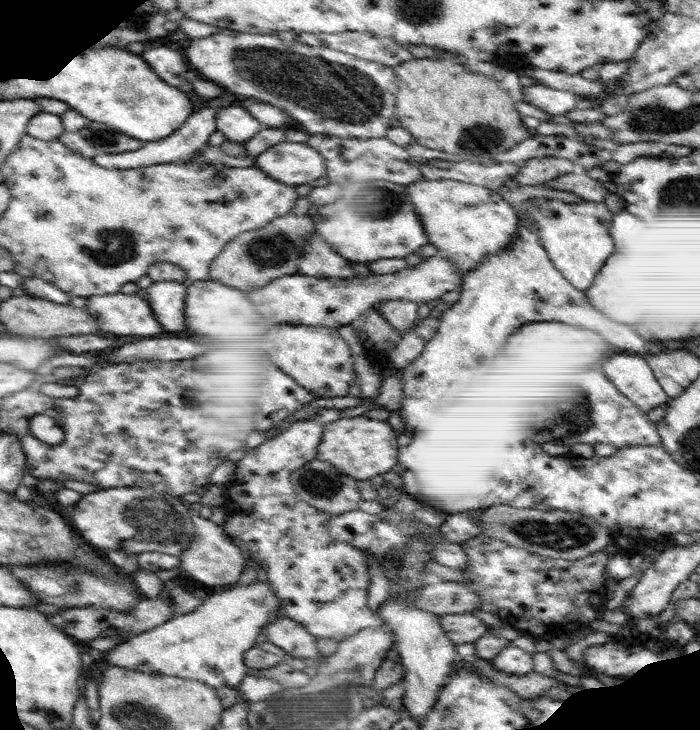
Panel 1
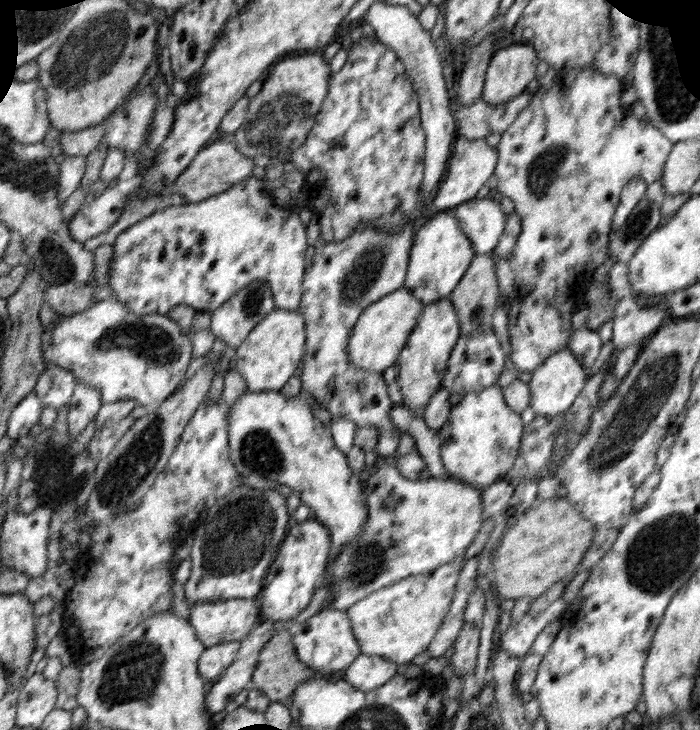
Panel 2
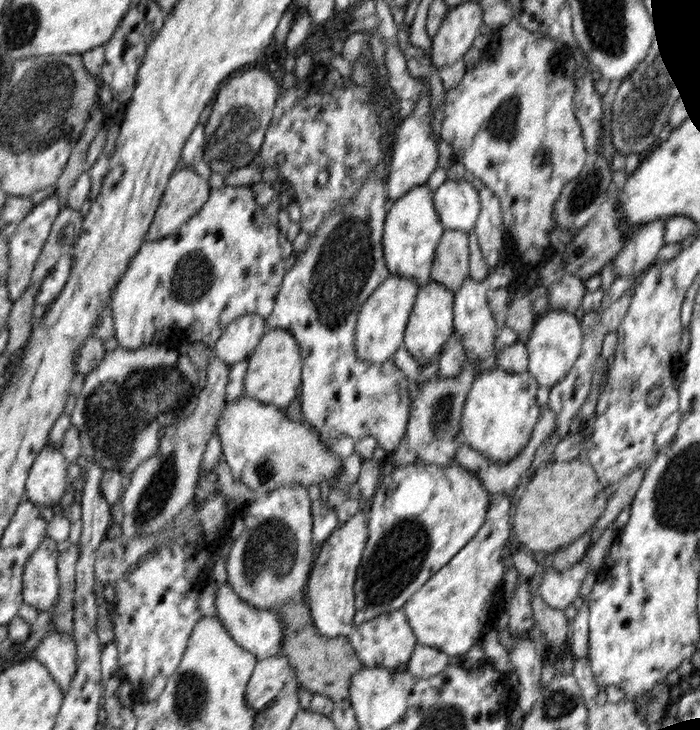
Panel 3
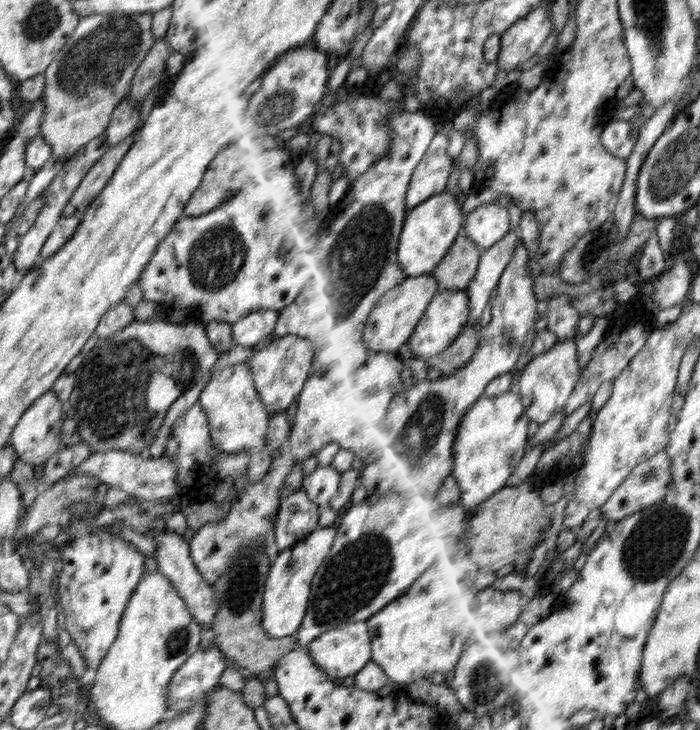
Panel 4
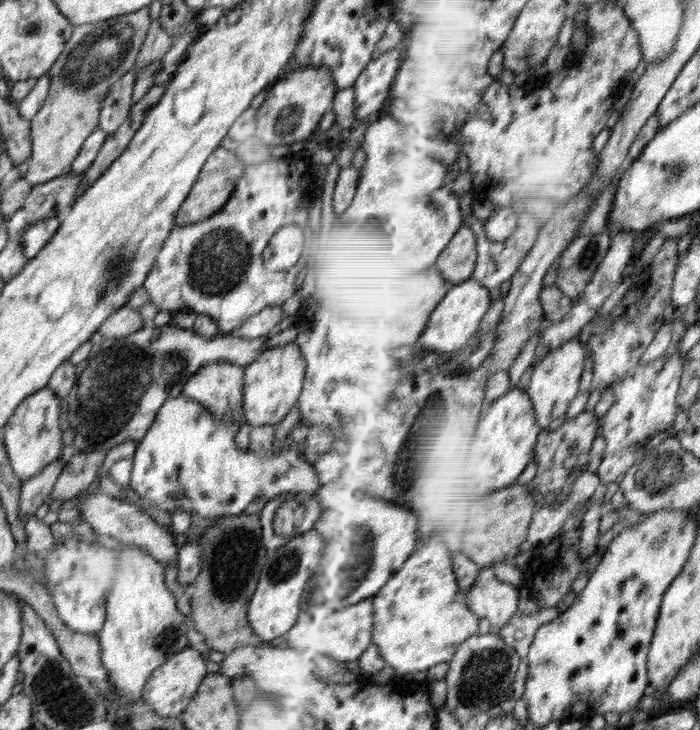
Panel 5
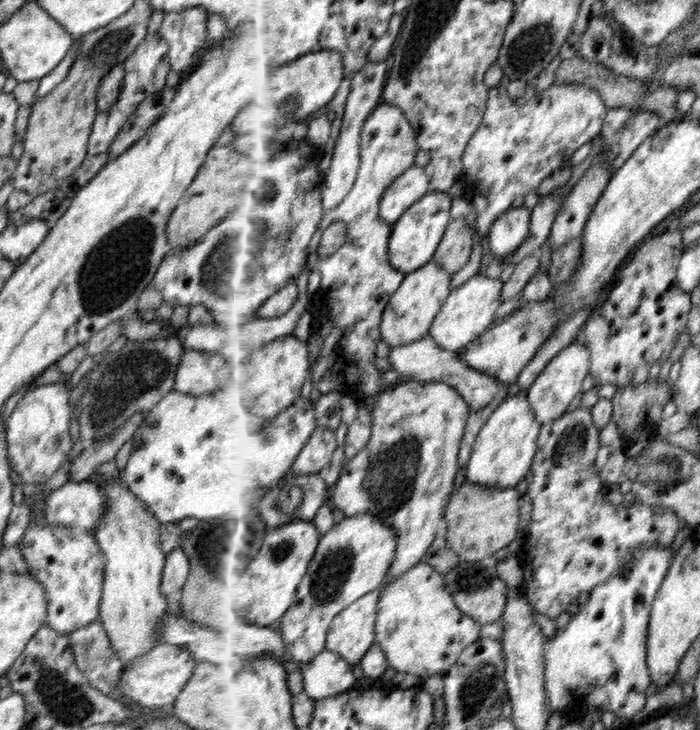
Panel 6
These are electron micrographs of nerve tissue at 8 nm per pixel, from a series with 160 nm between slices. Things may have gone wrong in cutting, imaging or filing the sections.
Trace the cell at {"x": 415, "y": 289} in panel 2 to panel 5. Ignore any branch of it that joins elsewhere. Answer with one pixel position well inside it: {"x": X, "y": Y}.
{"x": 428, "y": 229}

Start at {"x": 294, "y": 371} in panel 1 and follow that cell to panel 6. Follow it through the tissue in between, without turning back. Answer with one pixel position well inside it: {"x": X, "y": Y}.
{"x": 418, "y": 302}

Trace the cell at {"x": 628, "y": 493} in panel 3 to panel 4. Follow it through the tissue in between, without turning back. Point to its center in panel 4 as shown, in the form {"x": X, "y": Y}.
{"x": 650, "y": 483}

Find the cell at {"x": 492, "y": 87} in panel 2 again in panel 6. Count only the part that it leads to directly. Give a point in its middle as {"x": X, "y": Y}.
{"x": 542, "y": 23}

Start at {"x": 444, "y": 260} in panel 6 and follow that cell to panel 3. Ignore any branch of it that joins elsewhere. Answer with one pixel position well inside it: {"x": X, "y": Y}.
{"x": 452, "y": 265}

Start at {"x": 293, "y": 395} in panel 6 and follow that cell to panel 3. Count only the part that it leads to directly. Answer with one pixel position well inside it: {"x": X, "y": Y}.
{"x": 274, "y": 373}

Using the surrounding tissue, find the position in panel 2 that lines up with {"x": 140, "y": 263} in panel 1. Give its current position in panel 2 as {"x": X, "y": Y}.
{"x": 519, "y": 204}

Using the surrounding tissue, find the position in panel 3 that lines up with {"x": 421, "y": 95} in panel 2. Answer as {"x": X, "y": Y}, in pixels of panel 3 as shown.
{"x": 367, "y": 86}

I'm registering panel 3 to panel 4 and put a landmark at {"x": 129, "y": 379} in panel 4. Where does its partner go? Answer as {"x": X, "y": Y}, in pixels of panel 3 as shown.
{"x": 130, "y": 414}

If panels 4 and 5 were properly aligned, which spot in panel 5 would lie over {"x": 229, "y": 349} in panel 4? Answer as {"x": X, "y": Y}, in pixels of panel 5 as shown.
{"x": 223, "y": 349}

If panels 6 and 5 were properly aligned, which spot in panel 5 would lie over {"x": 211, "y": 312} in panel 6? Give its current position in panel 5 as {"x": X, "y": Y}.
{"x": 208, "y": 313}

